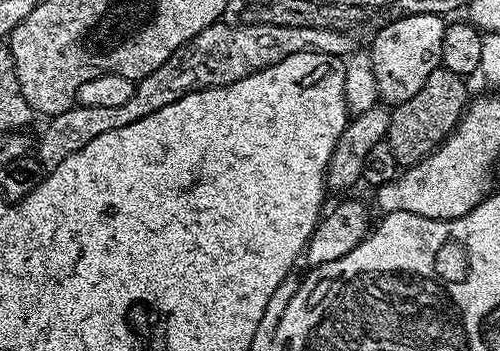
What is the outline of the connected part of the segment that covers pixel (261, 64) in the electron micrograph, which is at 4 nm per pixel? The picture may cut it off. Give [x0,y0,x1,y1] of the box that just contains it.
[36,24,359,171]

